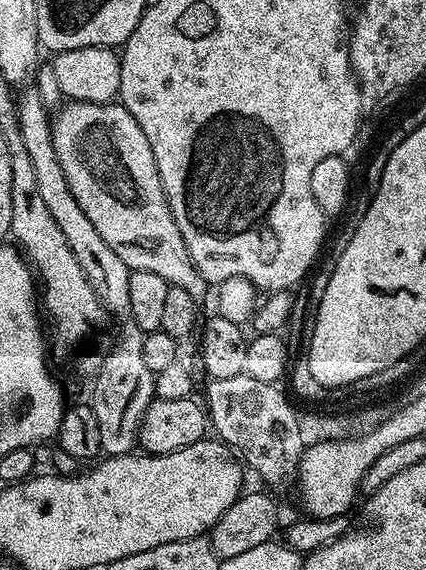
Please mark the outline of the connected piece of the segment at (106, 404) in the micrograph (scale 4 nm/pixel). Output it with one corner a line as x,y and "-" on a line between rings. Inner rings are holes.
30,91
18,98
19,126
21,139
25,139
25,151
29,151
29,159
33,159
33,171
41,195
53,219
65,235
77,263
81,263
81,271
85,271
85,279
93,287
99,302
107,308
112,318
119,320
119,330
115,333
115,346
106,350
103,363
94,374
95,390
91,393
89,404
93,415
97,415
97,428
101,430
101,450
113,457
122,457
136,448
141,436
143,418
147,408
156,400
155,376
145,364
141,355
141,347
145,334
137,323
133,323
129,311
129,275
130,267
119,256
113,255
113,247
97,235
97,227
89,223
89,215
81,211
81,203
73,199
73,191
67,189
65,171
57,163
56,152
53,151
49,106
41,99
38,91
-
48,113
48,117
47,117

